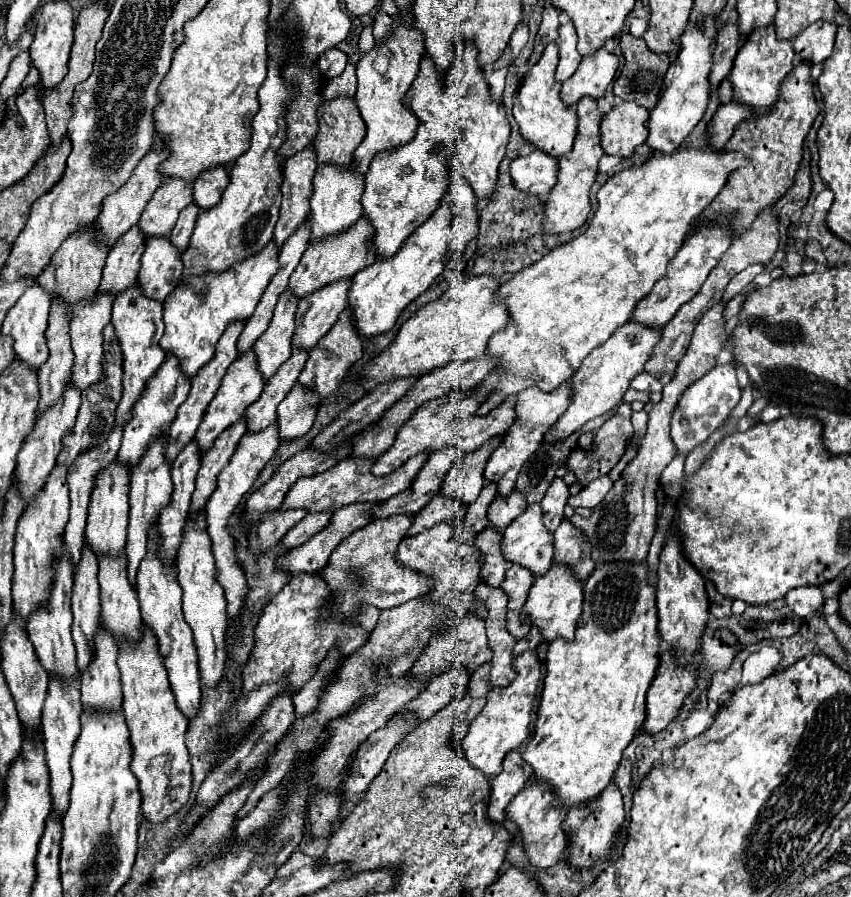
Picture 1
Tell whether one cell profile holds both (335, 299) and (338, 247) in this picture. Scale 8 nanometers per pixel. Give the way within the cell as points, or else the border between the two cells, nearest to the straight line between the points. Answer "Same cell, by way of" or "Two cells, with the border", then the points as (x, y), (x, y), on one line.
Two cells, with the border (299, 299), (304, 299), (305, 296), (312, 295), (313, 292), (329, 284), (336, 283), (337, 280), (352, 279)

